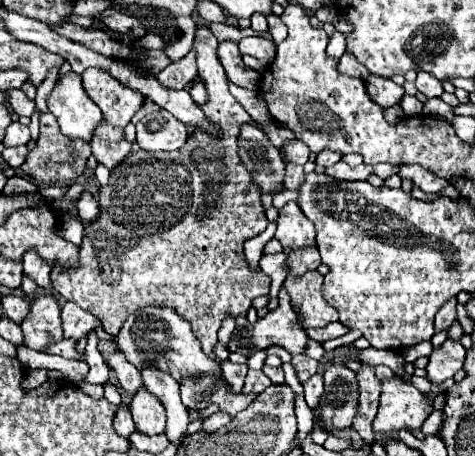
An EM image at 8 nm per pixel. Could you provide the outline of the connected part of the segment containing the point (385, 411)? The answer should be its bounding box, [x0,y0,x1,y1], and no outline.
[374,377,454,439]

